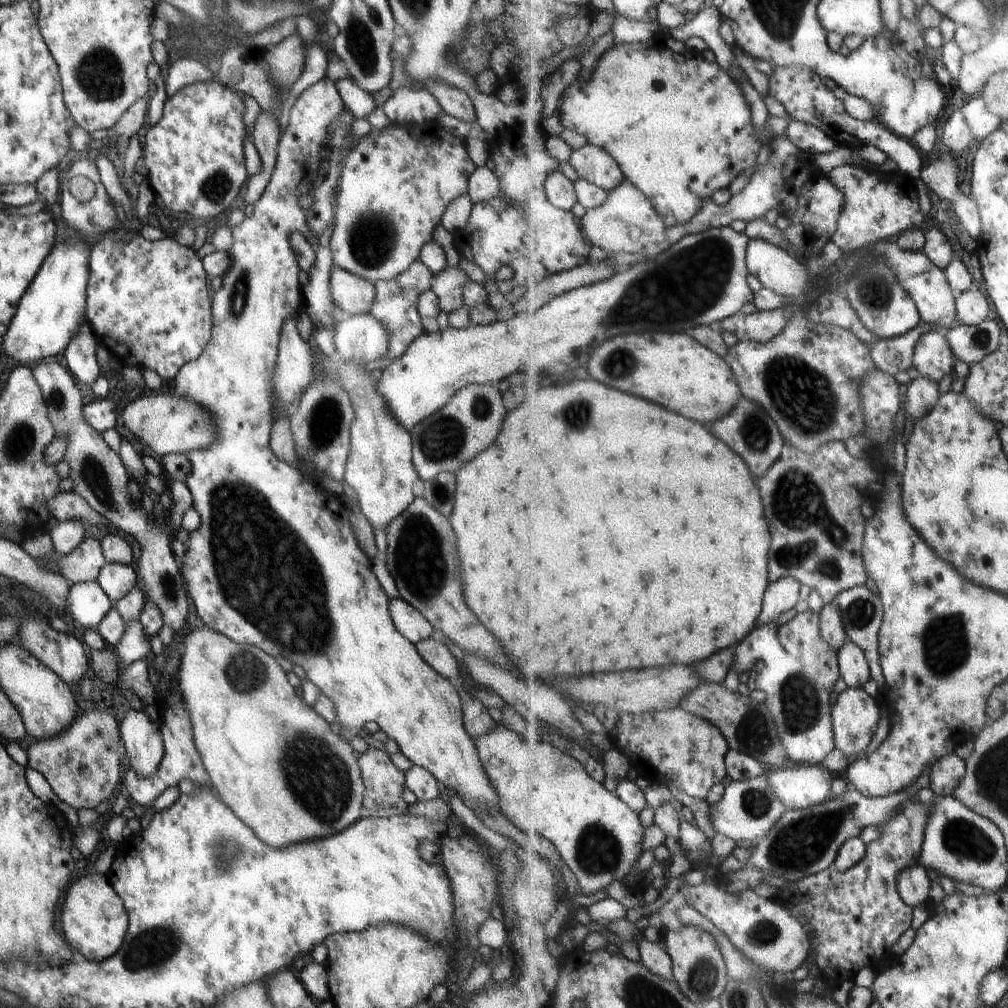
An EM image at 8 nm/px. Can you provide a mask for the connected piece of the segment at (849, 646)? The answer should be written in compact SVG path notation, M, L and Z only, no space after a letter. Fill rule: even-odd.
M848 640L839 656L841 672L849 687L864 688L873 679L871 661L856 642Z

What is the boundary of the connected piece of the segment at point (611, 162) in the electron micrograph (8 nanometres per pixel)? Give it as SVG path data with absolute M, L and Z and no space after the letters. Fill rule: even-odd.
M588 143L588 146L566 152L580 179L592 181L608 191L616 190L627 179L620 163L605 148Z

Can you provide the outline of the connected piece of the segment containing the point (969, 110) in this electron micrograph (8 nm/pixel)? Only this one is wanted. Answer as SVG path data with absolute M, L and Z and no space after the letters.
M982 95L972 97L972 99L964 104L961 111L964 112L964 116L966 116L966 120L968 120L972 132L976 136L976 144L978 145L985 138L994 134L1002 126L1002 122L1004 122L1003 118L992 114L988 110L988 105L984 98L982 98Z

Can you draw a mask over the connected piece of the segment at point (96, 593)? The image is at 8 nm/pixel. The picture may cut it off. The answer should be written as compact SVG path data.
M96 581L72 584L66 598L67 617L63 618L78 627L95 629L112 607L112 602Z

